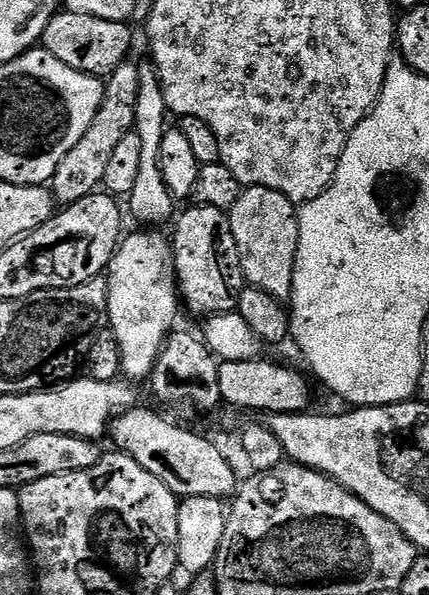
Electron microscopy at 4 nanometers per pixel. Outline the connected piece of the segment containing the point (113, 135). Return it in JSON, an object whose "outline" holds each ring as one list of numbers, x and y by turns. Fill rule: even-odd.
{"outline":[[133,62,121,64,113,74,105,77,104,98,100,110,96,110,96,118,92,118,92,126,84,133,84,138,64,154,60,166,56,166,56,174,48,185,55,201,59,205,75,204,80,198,88,198,102,188,102,179,114,147,124,139,124,134,133,132,136,118,136,98,140,94,139,65]]}

